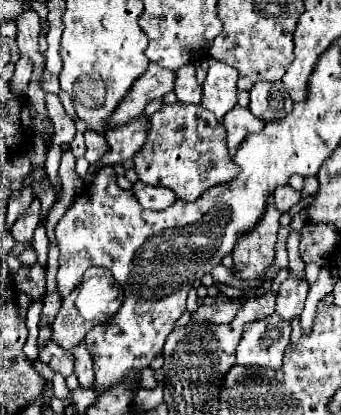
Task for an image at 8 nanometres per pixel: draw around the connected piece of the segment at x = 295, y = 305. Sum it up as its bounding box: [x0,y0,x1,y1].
[276,275,308,323]

